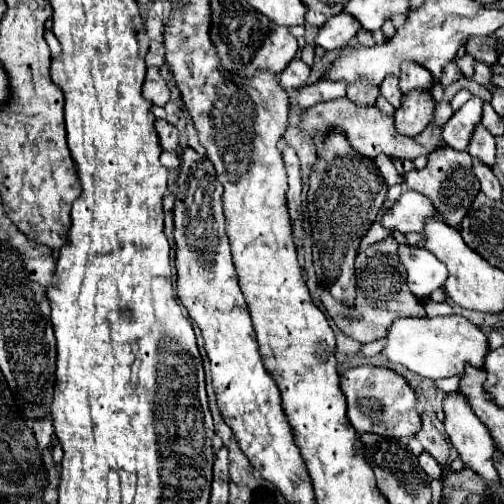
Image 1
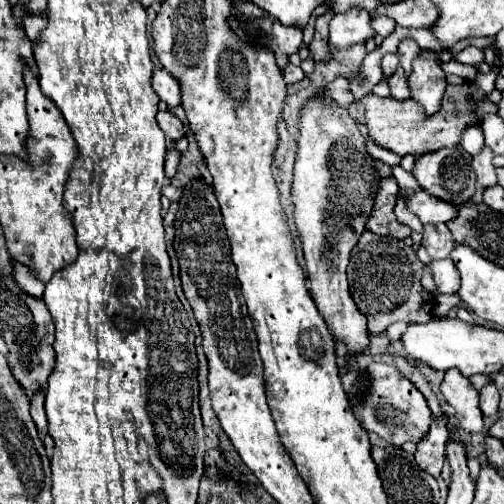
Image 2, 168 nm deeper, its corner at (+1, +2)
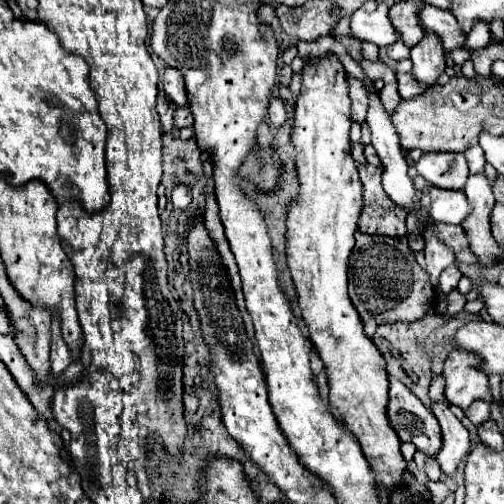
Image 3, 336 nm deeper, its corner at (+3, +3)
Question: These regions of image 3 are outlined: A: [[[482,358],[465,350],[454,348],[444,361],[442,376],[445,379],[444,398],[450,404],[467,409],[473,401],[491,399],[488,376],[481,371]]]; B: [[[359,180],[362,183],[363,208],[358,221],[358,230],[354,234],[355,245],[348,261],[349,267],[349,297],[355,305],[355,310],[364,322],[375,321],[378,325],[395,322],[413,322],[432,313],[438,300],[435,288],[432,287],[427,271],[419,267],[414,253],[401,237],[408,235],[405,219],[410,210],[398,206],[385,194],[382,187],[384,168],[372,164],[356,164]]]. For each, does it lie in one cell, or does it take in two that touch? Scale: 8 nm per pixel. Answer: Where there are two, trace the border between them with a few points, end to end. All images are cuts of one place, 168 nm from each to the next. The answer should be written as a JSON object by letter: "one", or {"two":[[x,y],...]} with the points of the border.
{"A":"one","B":{"two":[[358,230],[369,234],[384,234],[399,239]]}}

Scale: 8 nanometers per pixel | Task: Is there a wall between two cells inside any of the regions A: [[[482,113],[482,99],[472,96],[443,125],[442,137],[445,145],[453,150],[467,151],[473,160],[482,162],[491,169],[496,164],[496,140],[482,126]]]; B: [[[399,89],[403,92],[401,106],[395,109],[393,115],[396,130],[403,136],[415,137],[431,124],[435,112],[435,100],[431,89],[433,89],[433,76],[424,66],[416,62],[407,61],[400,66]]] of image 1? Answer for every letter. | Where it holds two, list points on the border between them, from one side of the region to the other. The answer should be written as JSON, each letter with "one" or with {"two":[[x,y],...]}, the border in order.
{"A":{"two":[[480,123],[472,133],[467,150]]},"B":{"two":[[430,90],[410,89],[403,94]]}}

